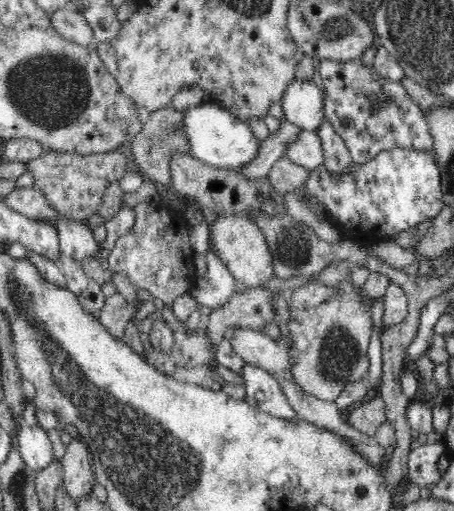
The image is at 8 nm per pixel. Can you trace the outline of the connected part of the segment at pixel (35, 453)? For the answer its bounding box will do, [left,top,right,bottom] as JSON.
[18,424,54,471]

